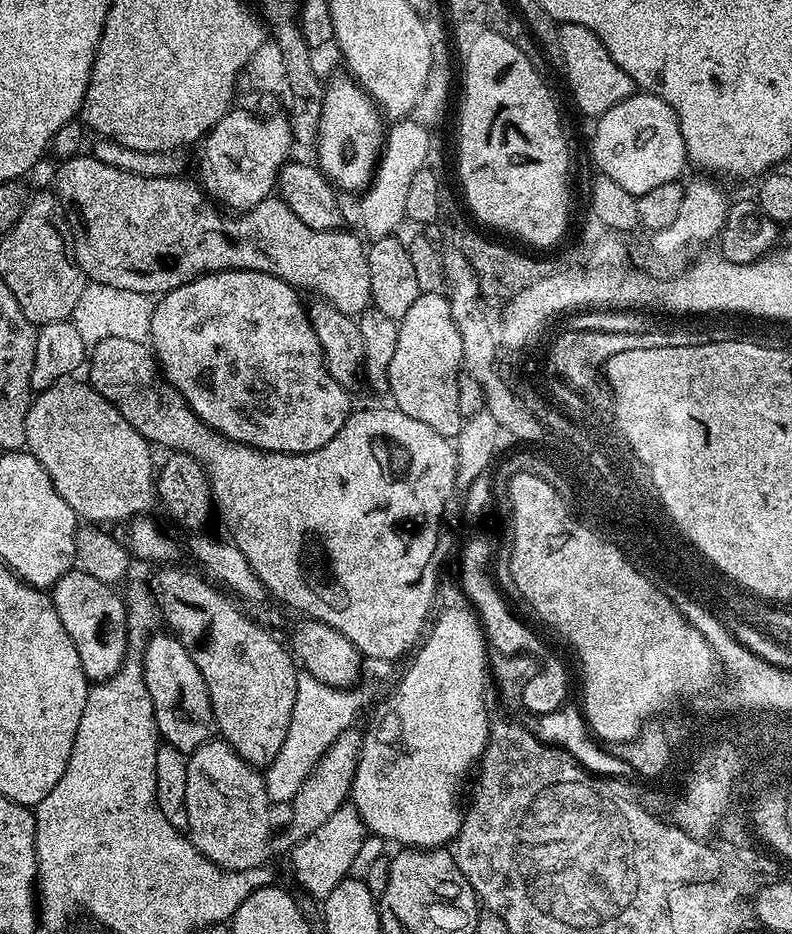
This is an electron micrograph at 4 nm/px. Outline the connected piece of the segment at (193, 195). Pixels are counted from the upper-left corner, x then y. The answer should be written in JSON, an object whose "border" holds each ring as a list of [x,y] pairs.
{"border":[[[91,154],[72,156],[59,167],[54,191],[70,229],[72,255],[89,281],[117,284],[155,297],[189,284],[200,276],[209,276],[211,272],[231,272],[234,268],[241,268],[247,272],[268,272],[297,290],[306,288],[316,292],[312,294],[353,318],[359,317],[372,303],[370,262],[365,241],[360,241],[352,230],[314,230],[306,226],[306,222],[302,222],[282,199],[269,198],[258,202],[256,208],[239,214],[225,214],[205,195],[199,183],[191,184],[185,178],[136,176],[108,166]]]}

